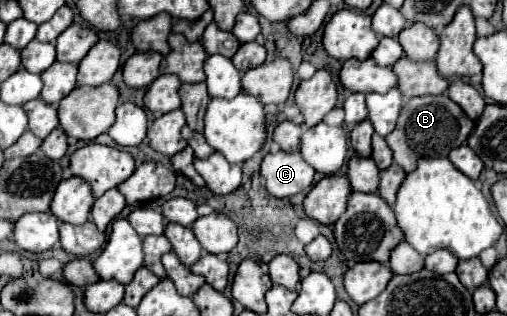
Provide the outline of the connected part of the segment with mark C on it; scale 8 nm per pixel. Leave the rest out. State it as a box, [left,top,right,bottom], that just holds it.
[261,151,315,197]

